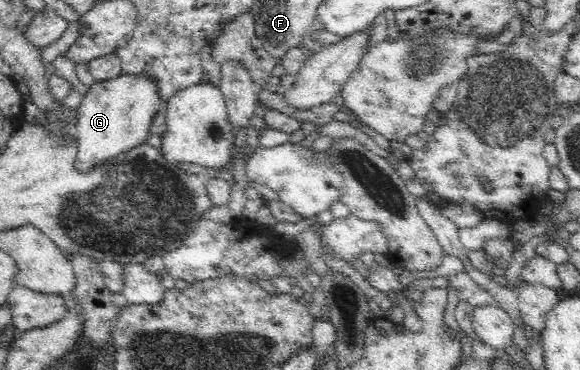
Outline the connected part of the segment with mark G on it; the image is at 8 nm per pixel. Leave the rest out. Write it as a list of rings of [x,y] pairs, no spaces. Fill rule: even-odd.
[[[122,73],[119,77],[97,81],[89,86],[81,105],[76,107],[73,127],[77,150],[74,167],[77,172],[91,173],[107,159],[113,159],[143,144],[150,134],[151,115],[155,115],[160,103],[158,88],[149,78],[143,76],[139,78]]]

